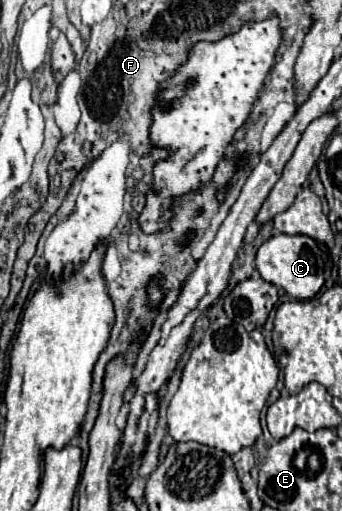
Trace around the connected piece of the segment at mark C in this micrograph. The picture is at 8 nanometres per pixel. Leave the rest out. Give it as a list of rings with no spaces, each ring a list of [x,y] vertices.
[[[278,234],[266,240],[256,254],[256,270],[260,276],[286,290],[288,296],[296,300],[308,300],[314,298],[324,286],[324,256],[322,248],[308,236],[288,236],[288,234]]]

